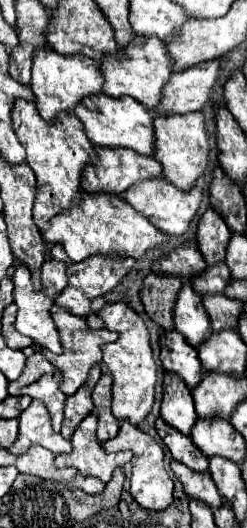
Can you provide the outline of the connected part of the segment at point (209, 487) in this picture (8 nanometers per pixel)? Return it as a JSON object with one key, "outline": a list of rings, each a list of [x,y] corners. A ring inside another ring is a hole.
{"outline":[[[172,462],[172,472],[178,476],[178,480],[182,482],[186,494],[192,500],[200,500],[204,504],[208,504],[210,508],[218,508],[222,506],[222,496],[218,494],[212,476],[206,474],[198,474],[194,470],[190,470],[188,466],[180,464],[180,462]]]}

